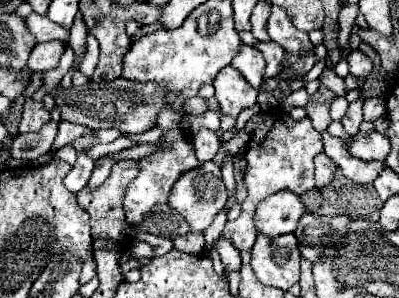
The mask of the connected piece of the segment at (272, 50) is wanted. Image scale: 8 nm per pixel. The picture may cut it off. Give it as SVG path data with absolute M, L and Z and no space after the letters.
M257 42L255 48L263 52L263 56L265 56L265 61L267 62L264 80L275 78L279 72L283 72L283 66L285 66L285 50L279 44L275 44L275 42Z

